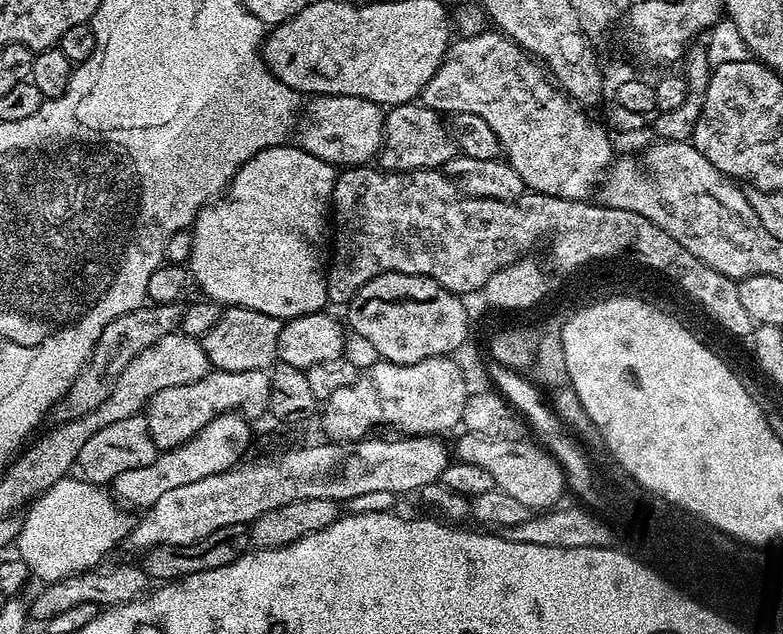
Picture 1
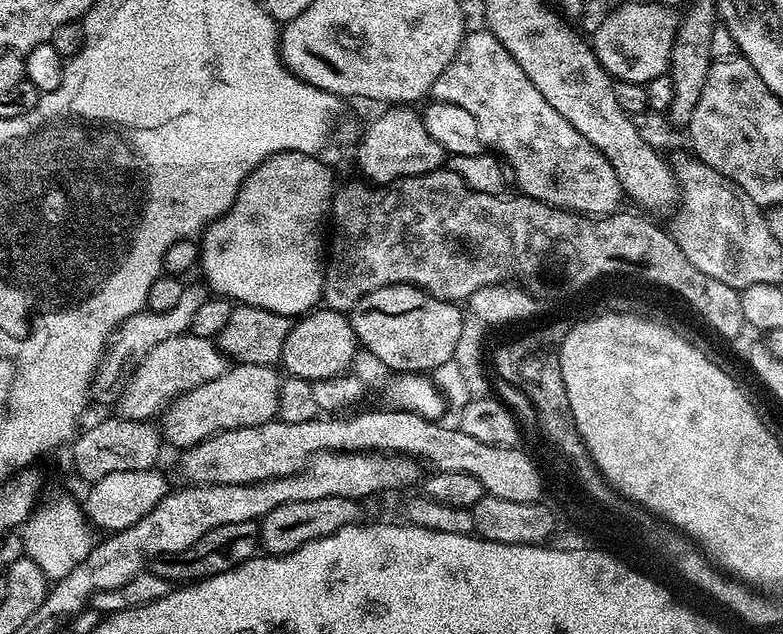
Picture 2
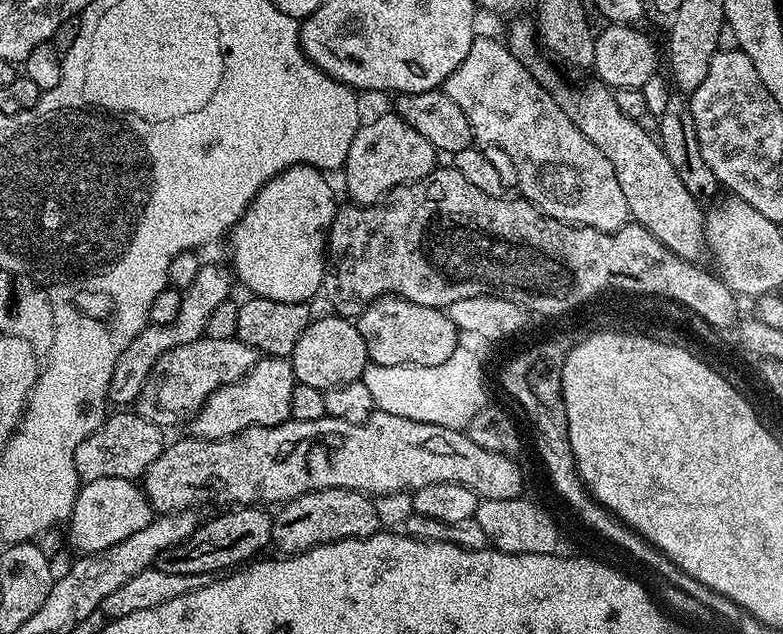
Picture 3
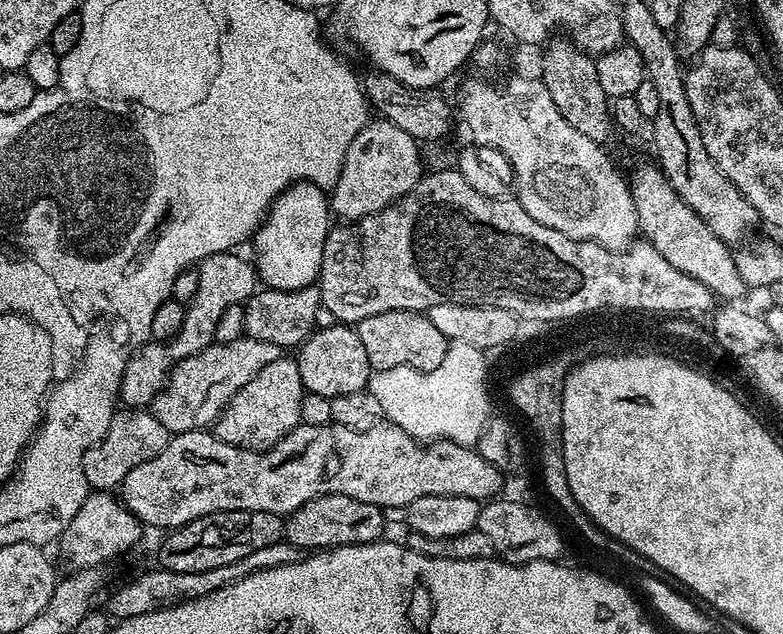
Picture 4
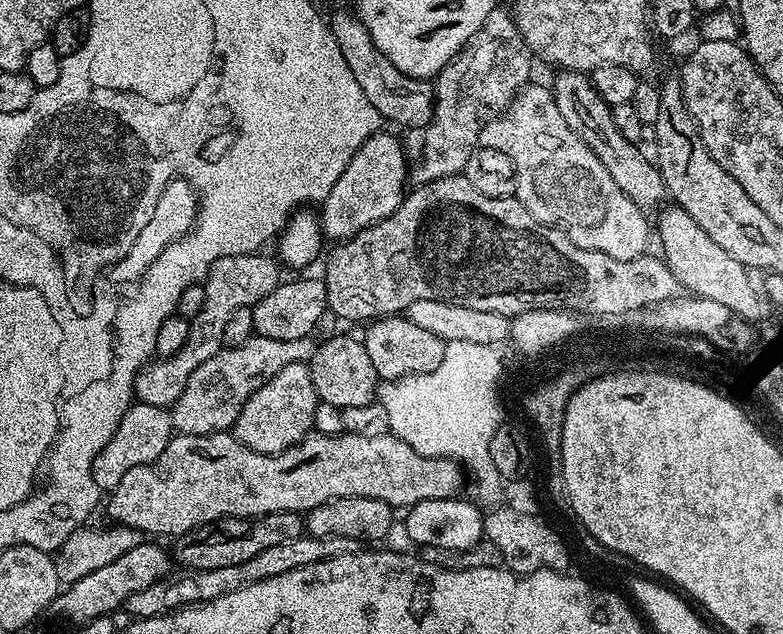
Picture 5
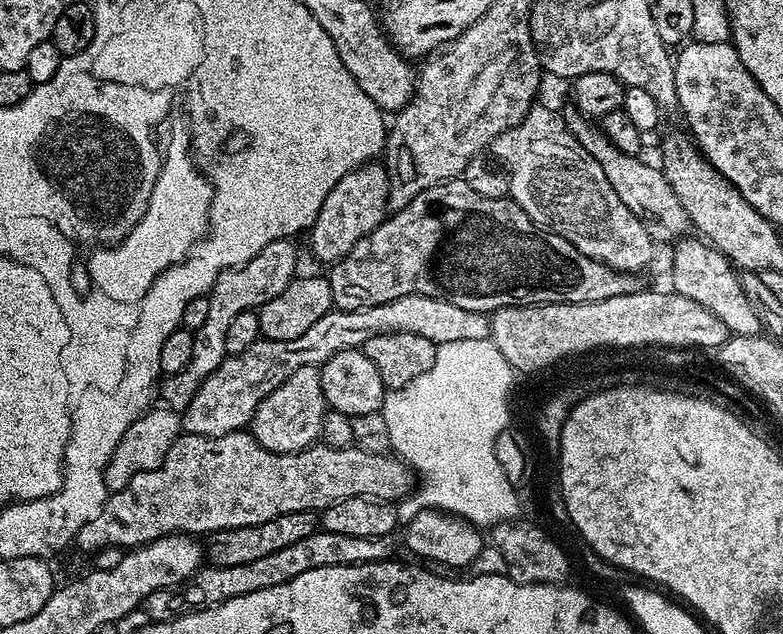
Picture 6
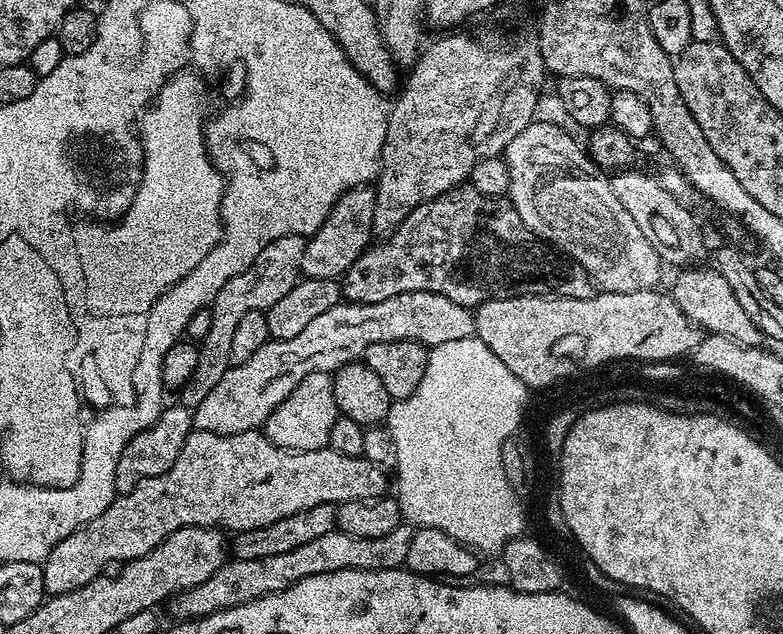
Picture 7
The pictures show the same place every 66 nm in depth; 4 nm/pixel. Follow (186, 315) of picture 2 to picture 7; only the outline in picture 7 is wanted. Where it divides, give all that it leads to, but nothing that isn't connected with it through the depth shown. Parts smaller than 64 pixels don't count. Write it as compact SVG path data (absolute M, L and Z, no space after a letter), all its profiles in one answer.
M287 236L270 242L270 246L266 246L266 250L258 254L258 258L246 271L230 278L230 282L226 282L226 286L218 290L214 302L210 305L210 334L206 334L206 338L198 344L198 370L194 370L194 378L190 378L190 382L186 382L186 386L178 393L179 403L184 407L196 408L202 402L202 398L206 398L206 394L210 394L210 390L214 390L214 386L222 382L222 374L226 374L226 370L232 367L230 345L238 321L250 310L264 312L270 306L274 306L274 302L278 302L278 298L285 296L296 285L297 280L301 279L300 267L305 243L305 237L302 236Z

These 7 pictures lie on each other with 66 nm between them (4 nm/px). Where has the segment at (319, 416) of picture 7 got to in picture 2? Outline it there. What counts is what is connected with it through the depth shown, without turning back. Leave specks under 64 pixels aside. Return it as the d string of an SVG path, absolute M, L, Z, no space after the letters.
M241 364L229 367L227 372L210 382L202 382L194 390L182 394L164 409L158 420L158 431L165 445L173 444L176 450L193 448L195 444L217 436L220 432L229 432L235 428L253 428L277 419L278 394L280 393L281 373L271 364Z

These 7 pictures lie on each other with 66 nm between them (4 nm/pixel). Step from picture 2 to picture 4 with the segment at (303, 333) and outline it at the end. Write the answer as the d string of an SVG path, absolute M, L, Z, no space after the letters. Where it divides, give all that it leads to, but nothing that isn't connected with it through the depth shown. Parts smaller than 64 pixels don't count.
M339 322L329 325L329 328L317 327L295 353L294 358L298 362L298 374L302 374L304 391L329 398L365 391L373 370L366 358L366 346L362 346L362 338L355 327Z

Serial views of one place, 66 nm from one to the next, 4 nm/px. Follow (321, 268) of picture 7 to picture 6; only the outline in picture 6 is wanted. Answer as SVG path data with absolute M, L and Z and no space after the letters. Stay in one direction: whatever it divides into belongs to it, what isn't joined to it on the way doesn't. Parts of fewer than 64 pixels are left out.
M369 162L354 169L322 202L318 218L312 224L312 252L325 266L337 264L343 256L350 254L362 238L366 238L389 215L388 207L388 170L380 162Z

